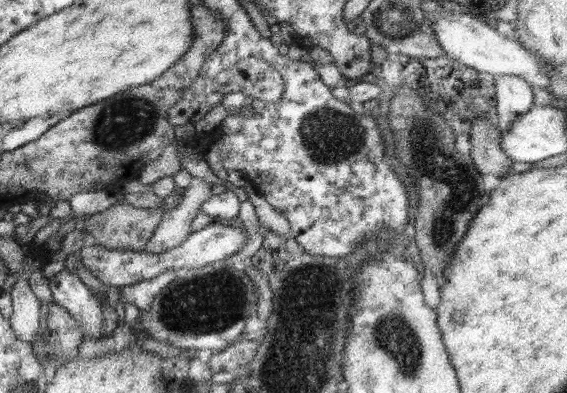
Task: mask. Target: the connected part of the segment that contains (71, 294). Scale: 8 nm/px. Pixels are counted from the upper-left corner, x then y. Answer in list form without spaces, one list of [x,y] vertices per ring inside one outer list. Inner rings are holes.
[[[63,268],[50,278],[48,284],[54,302],[76,318],[85,337],[103,340],[104,308],[77,273]]]

